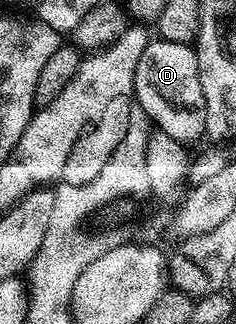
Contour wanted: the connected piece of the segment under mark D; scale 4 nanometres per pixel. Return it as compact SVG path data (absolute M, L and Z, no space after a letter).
M161 38L149 41L135 71L133 95L145 117L170 138L189 142L205 135L205 99L198 74L197 54L190 44L172 43Z

